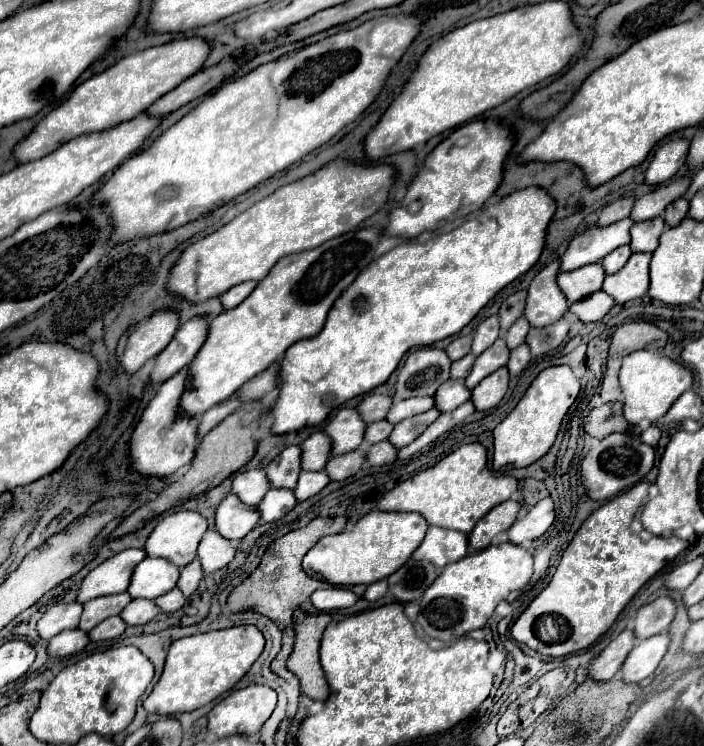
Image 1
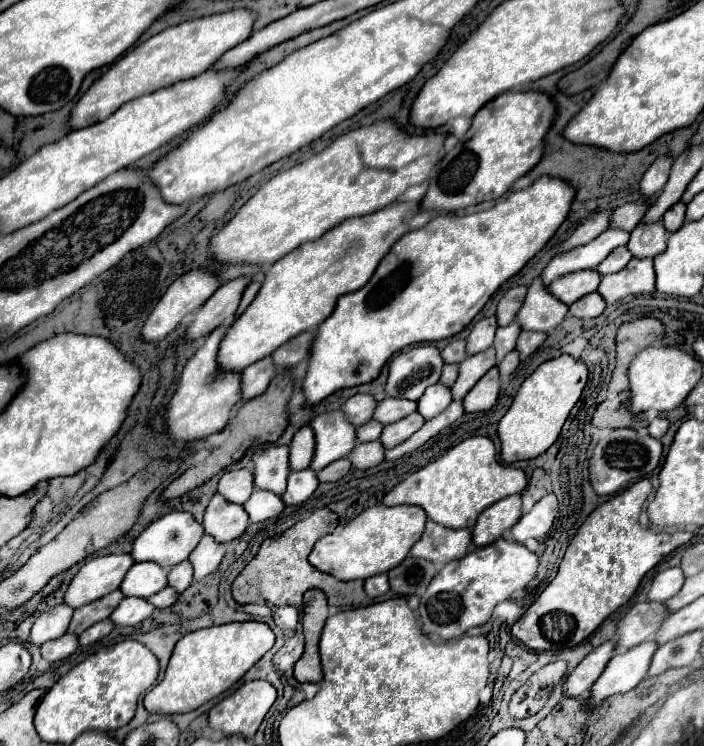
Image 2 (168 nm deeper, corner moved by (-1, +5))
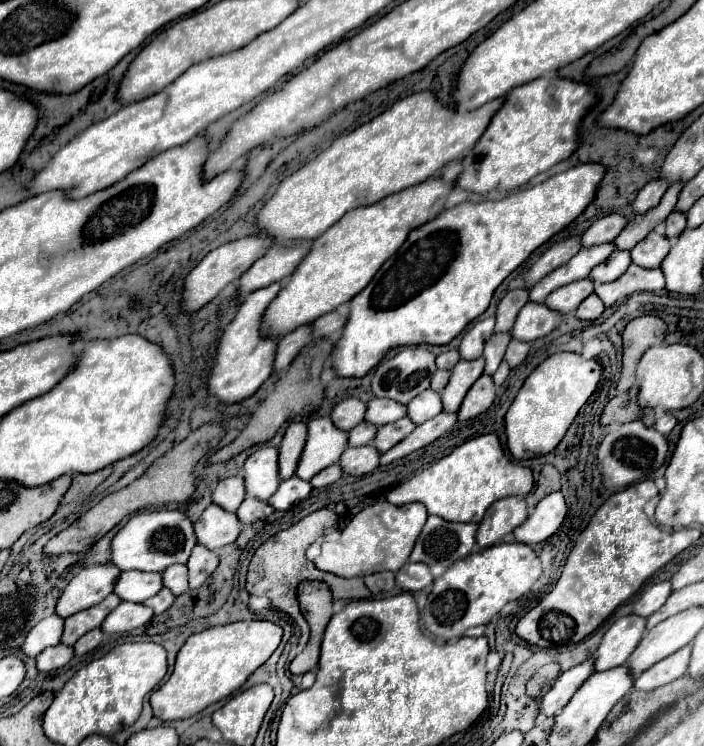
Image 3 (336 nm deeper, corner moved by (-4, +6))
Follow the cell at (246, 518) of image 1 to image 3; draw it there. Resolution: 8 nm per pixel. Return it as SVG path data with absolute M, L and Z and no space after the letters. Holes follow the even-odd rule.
M211 504L197 520L195 534L199 544L215 550L237 540L237 536L241 534L241 520L235 512L227 512L221 506Z

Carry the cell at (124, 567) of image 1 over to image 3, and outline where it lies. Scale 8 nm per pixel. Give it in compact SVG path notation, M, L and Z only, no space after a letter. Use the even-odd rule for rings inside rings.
M113 562L83 568L61 594L57 602L57 614L61 618L69 618L75 612L99 604L113 592L119 574L121 570Z

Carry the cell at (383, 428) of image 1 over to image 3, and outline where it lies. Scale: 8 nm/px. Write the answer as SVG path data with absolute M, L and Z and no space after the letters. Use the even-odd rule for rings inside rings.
M361 422L359 426L355 426L349 432L349 446L365 446L371 444L373 438L377 434L377 426L373 426L371 422Z

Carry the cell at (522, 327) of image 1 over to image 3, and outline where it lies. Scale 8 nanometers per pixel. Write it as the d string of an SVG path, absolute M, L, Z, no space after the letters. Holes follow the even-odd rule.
M499 332L499 334L493 334L489 340L487 340L487 346L485 346L485 352L483 352L483 358L485 358L485 374L493 374L497 368L499 368L499 362L503 360L505 356L505 350L511 342L511 334L507 332Z

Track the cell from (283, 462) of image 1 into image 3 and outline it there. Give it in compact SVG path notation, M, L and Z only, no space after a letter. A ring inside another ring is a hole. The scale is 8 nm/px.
M263 446L245 460L245 488L247 496L269 500L279 488L279 450Z

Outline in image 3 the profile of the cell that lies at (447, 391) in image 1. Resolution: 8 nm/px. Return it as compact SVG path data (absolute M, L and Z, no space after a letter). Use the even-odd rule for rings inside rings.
M425 390L423 394L419 394L419 398L413 398L407 404L407 416L411 420L415 420L415 424L423 424L427 420L431 420L433 416L437 416L439 412L443 412L443 404L441 404L441 394L435 390Z

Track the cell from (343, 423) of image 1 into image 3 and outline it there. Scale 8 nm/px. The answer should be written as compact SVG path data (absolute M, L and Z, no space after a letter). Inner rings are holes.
M329 416L311 418L305 452L297 466L297 476L311 480L323 468L337 464L349 442L349 432L339 430Z

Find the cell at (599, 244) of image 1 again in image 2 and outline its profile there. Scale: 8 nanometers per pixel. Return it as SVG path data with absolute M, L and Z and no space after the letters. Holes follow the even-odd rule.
M608 229L608 231L600 233L596 239L592 239L588 245L580 245L568 253L556 255L546 265L540 279L548 287L554 279L558 279L562 275L584 271L584 269L596 269L604 257L608 257L616 247L626 245L628 239L630 239L630 233L626 233L622 229Z

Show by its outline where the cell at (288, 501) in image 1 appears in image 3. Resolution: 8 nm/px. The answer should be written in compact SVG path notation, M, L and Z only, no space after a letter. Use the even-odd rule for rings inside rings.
M247 496L235 514L239 516L239 520L243 524L253 524L257 520L265 520L273 512L275 512L275 508L269 502L259 500L259 498L253 498L253 496Z

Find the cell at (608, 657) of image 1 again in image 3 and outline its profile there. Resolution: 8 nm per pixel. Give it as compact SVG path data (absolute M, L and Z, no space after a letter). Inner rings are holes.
M585 660L579 666L569 668L567 672L563 672L557 682L551 686L551 690L543 696L543 704L541 704L541 714L543 716L555 716L561 708L565 708L565 704L573 698L573 694L581 688L581 684L595 672L595 660Z

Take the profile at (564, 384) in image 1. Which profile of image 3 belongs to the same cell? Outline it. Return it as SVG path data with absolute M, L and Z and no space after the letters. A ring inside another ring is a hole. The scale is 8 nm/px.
M559 352L541 362L517 392L505 414L507 446L515 460L549 454L565 436L581 406L597 388L601 366L595 360L583 360L573 352Z

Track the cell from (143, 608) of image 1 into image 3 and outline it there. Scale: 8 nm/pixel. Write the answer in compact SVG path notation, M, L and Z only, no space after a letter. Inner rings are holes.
M121 602L109 616L103 620L101 628L105 634L115 632L127 632L133 628L143 626L153 616L153 610L145 604L133 604L133 602Z

